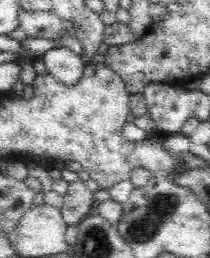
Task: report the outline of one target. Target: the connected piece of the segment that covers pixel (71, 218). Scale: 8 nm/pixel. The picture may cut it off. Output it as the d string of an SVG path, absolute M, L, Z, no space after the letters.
M78 179L75 182L68 182L66 192L62 195L63 204L61 213L63 220L68 225L77 225L87 215L90 215L97 204L94 192L90 191L84 181Z

